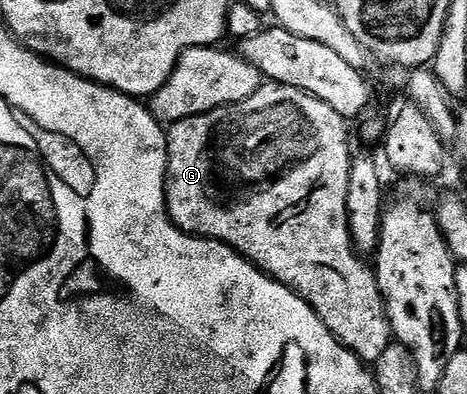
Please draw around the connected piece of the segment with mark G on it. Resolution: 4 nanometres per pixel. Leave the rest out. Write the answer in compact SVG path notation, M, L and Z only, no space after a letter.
M264 83L251 97L235 105L222 105L219 109L173 122L166 133L166 209L179 229L195 237L223 241L225 245L236 250L241 257L247 257L257 269L261 269L269 277L274 278L281 285L286 285L296 295L300 295L300 299L304 299L304 303L308 303L308 307L312 307L312 311L320 315L324 327L332 331L332 335L345 349L352 350L362 361L372 363L380 359L380 354L394 340L394 332L378 286L378 274L371 266L369 269L362 262L365 260L356 252L354 241L350 238L348 175L352 152L350 153L350 133L346 130L346 125L348 125L347 118L341 117L335 109L328 107L328 103L296 87L273 83Z

